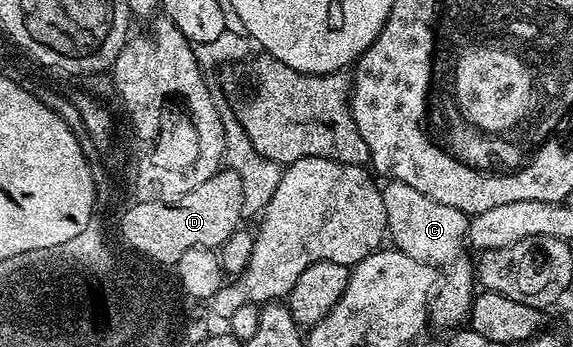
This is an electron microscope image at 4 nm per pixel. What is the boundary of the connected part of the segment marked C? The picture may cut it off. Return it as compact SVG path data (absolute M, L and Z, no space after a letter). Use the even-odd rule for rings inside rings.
M388 181L383 184L382 190L388 235L396 242L393 243L395 250L406 253L433 269L438 269L443 282L444 279L448 282L448 287L441 286L432 296L431 326L459 328L472 311L474 298L474 263L464 256L469 216L458 209L450 209L450 205L442 205L442 201L434 201L434 197L426 197L426 193L418 193L418 189L410 189L410 185L405 183Z

